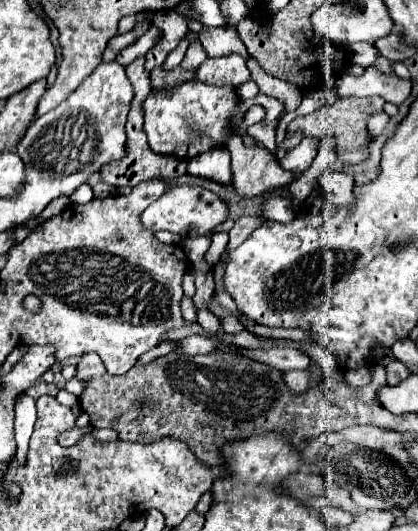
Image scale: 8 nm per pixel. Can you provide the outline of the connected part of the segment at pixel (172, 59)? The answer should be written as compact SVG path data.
M187 36L185 38L181 38L181 42L177 44L177 48L167 56L167 60L165 60L165 68L175 68L175 66L179 66L181 64L181 60L183 60L183 56L185 56L185 52L187 52L187 48L189 48L189 40L187 40Z

